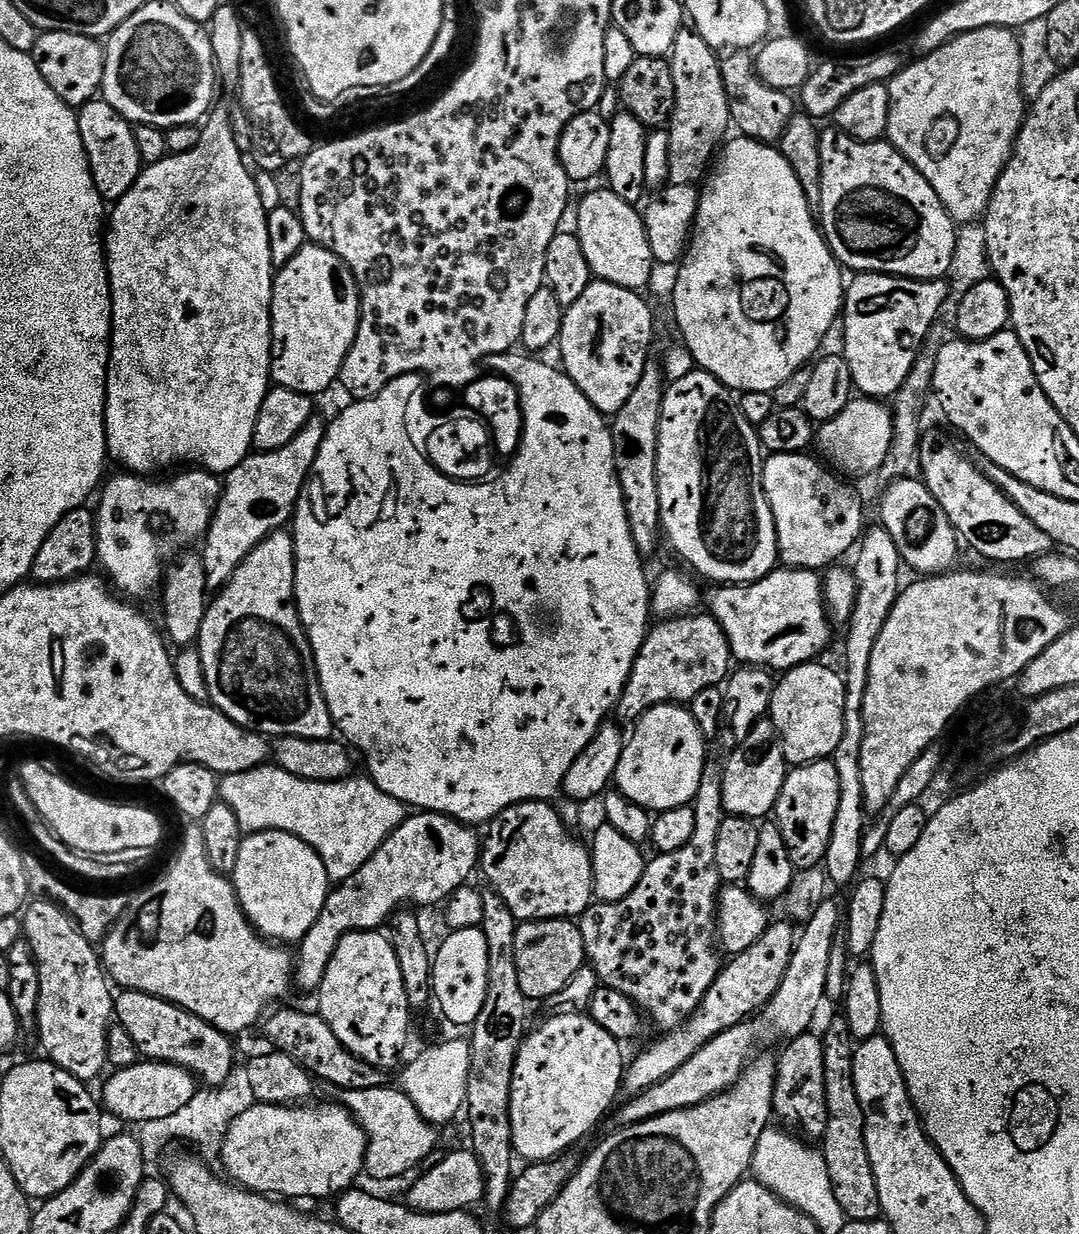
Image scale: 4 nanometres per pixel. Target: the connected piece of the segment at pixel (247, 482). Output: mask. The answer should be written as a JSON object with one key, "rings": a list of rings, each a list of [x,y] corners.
{"rings":[[[314,418],[282,450],[253,451],[233,472],[227,473],[220,501],[207,536],[203,537],[204,573],[209,589],[219,590],[230,582],[234,570],[271,532],[281,531],[296,515],[296,504],[304,493],[304,483],[312,475],[318,450],[324,441],[325,421]]]}

